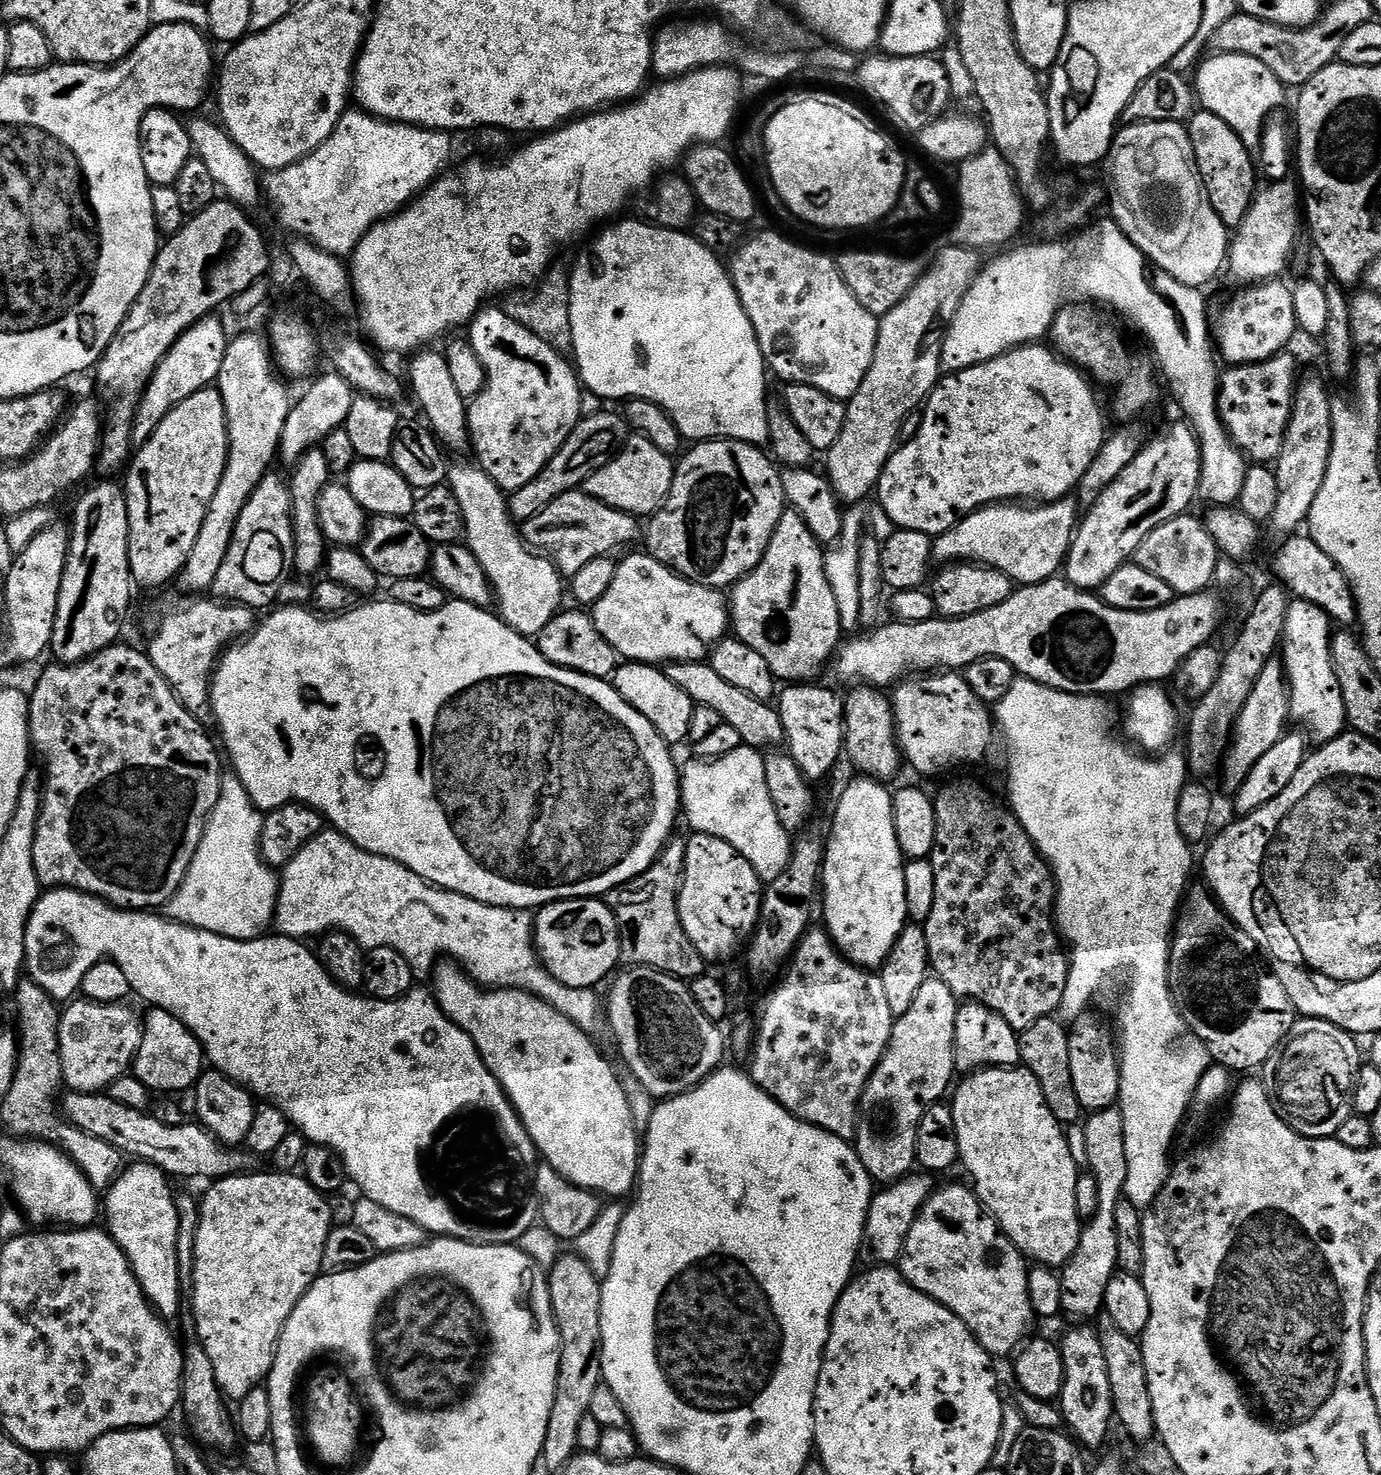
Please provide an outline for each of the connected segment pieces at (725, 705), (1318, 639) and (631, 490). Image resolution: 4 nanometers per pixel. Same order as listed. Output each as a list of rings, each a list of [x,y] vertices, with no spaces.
[[[681,660],[667,665],[663,671],[666,678],[674,682],[674,686],[690,694],[693,705],[710,706],[710,710],[716,711],[723,723],[734,726],[734,730],[738,730],[741,745],[761,750],[776,750],[785,743],[784,727],[779,711],[769,701],[750,698],[746,690],[738,690],[738,686],[730,686],[730,682],[718,678],[711,663]]]
[[[1293,599],[1288,606],[1282,633],[1282,659],[1288,675],[1288,697],[1291,719],[1303,726],[1317,745],[1328,744],[1346,728],[1346,706],[1342,702],[1342,686],[1334,674],[1330,642],[1333,621],[1318,606],[1305,600]]]
[[[639,434],[629,435],[624,448],[602,470],[585,482],[583,492],[598,502],[619,512],[629,512],[637,518],[651,517],[666,502],[676,477],[673,457],[662,454],[654,442]]]

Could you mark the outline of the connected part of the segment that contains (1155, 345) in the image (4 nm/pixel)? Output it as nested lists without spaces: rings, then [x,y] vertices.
[[[1115,222],[1107,223],[1098,225],[1093,232],[1076,242],[1024,246],[998,257],[993,264],[985,263],[977,274],[976,281],[970,286],[966,298],[962,298],[962,306],[958,306],[958,314],[954,314],[948,333],[944,335],[940,367],[948,374],[961,372],[998,358],[1013,348],[1023,348],[1025,344],[1043,341],[1045,336],[1051,333],[1054,318],[1069,302],[1092,301],[1100,306],[1109,304],[1114,311],[1121,312],[1130,323],[1137,324],[1144,331],[1145,338],[1152,343],[1152,348],[1156,351],[1155,363],[1163,375],[1164,372],[1168,375],[1168,380],[1176,391],[1176,400],[1184,411],[1183,419],[1200,442],[1199,499],[1209,500],[1209,505],[1212,506],[1235,505],[1242,494],[1246,457],[1232,445],[1232,439],[1229,438],[1224,423],[1220,421],[1220,411],[1216,409],[1216,398],[1220,394],[1218,368],[1216,372],[1218,356],[1214,351],[1210,324],[1208,328],[1205,293],[1201,289],[1178,282],[1178,278],[1170,278],[1166,270],[1148,260],[1146,254],[1142,254],[1142,250],[1138,250],[1138,246],[1134,246],[1134,242],[1126,238],[1126,234]]]

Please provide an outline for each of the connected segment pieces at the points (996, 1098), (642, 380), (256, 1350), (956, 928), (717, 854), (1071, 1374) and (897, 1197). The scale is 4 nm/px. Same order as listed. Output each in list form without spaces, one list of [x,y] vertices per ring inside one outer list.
[[[1023,1066],[1015,1068],[985,1068],[978,1072],[965,1075],[964,1080],[955,1089],[956,1097],[950,1100],[952,1113],[954,1114],[954,1130],[958,1130],[958,1150],[960,1151],[959,1163],[964,1164],[968,1171],[971,1187],[976,1193],[977,1200],[984,1205],[986,1211],[994,1217],[996,1223],[1000,1226],[1000,1231],[1007,1236],[1009,1242],[1020,1251],[1020,1255],[1037,1265],[1050,1268],[1053,1270],[1063,1269],[1065,1264],[1074,1258],[1074,1250],[1078,1250],[1080,1233],[1082,1231],[1082,1221],[1078,1214],[1078,1202],[1074,1202],[1074,1190],[1078,1178],[1082,1175],[1081,1169],[1076,1169],[1076,1156],[1072,1153],[1072,1148],[1068,1145],[1068,1140],[1064,1137],[1065,1129],[1056,1121],[1046,1098],[1042,1094],[1042,1086],[1038,1086],[1038,1078]]]
[[[624,220],[621,224],[613,223],[613,228],[605,227],[600,237],[581,254],[576,265],[570,268],[570,326],[572,327],[572,352],[574,367],[582,381],[596,396],[604,400],[645,400],[656,404],[678,426],[681,437],[688,442],[702,440],[741,440],[743,444],[764,446],[768,444],[768,376],[764,355],[760,349],[758,338],[754,334],[754,326],[742,306],[736,293],[729,269],[720,265],[721,257],[711,252],[706,246],[696,241],[695,235],[687,231],[676,232],[672,228],[662,228],[655,223],[643,224],[640,220]]]
[[[253,1171],[251,1174],[241,1174],[239,1176],[227,1176],[224,1180],[215,1181],[212,1188],[205,1194],[204,1200],[199,1201],[200,1205],[200,1225],[196,1231],[196,1241],[194,1242],[194,1266],[192,1267],[192,1308],[190,1315],[196,1320],[195,1335],[198,1342],[206,1350],[210,1362],[214,1366],[214,1378],[218,1378],[220,1391],[224,1393],[229,1401],[238,1402],[250,1394],[250,1390],[261,1387],[267,1381],[272,1363],[276,1357],[276,1343],[281,1336],[285,1335],[288,1328],[290,1314],[298,1306],[298,1302],[308,1292],[308,1288],[318,1279],[322,1272],[322,1250],[326,1250],[326,1238],[331,1234],[334,1221],[332,1221],[332,1208],[327,1204],[325,1193],[314,1190],[303,1175],[291,1172],[268,1172]]]
[[[956,780],[948,784],[940,793],[935,793],[936,829],[934,830],[934,850],[930,857],[934,866],[934,910],[930,910],[930,918],[923,921],[922,927],[926,934],[926,944],[930,946],[931,967],[935,975],[961,1001],[981,1004],[1006,1018],[1010,1026],[1019,1034],[1025,1032],[1034,1022],[1055,1017],[1060,1010],[1062,994],[1066,990],[1068,981],[1068,957],[1065,945],[1058,935],[1054,919],[1056,907],[1056,878],[1047,860],[1036,849],[1036,843],[1026,834],[1022,822],[1017,818],[1011,807],[1003,803],[996,804],[996,800],[976,780]]]
[[[692,834],[687,837],[688,853],[684,881],[678,898],[678,918],[698,954],[706,962],[724,960],[740,943],[747,941],[760,923],[765,885],[760,876],[722,838]]]
[[[1076,1326],[1060,1340],[1060,1353],[1063,1358],[1063,1390],[1058,1407],[1063,1414],[1065,1427],[1085,1448],[1096,1450],[1103,1446],[1110,1422],[1113,1423],[1112,1395],[1110,1394],[1109,1374],[1103,1357],[1099,1333],[1088,1326]]]
[[[909,1174],[902,1180],[896,1181],[895,1184],[890,1184],[881,1187],[879,1191],[875,1193],[868,1207],[868,1217],[864,1223],[864,1243],[860,1246],[859,1259],[865,1260],[865,1265],[868,1266],[892,1266],[899,1261],[901,1254],[904,1252],[904,1243],[906,1238],[910,1234],[910,1226],[914,1226],[917,1215],[921,1208],[924,1207],[924,1203],[928,1201],[928,1197],[932,1195],[934,1191],[934,1184],[931,1184],[929,1177],[924,1174]]]

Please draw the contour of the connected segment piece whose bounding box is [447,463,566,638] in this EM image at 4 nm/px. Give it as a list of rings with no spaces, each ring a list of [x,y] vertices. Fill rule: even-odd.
[[[460,464],[457,468],[455,465],[449,471],[447,478],[447,483],[454,490],[454,498],[458,498],[458,502],[462,506],[466,546],[472,551],[474,558],[478,558],[482,570],[486,570],[488,581],[494,589],[494,600],[498,605],[498,612],[502,619],[521,636],[539,637],[540,631],[556,617],[557,612],[561,611],[563,604],[560,603],[563,602],[564,596],[566,600],[565,581],[549,557],[529,548],[524,543],[524,537],[517,521],[512,519],[512,513],[508,511],[506,493],[479,466],[469,464]]]

